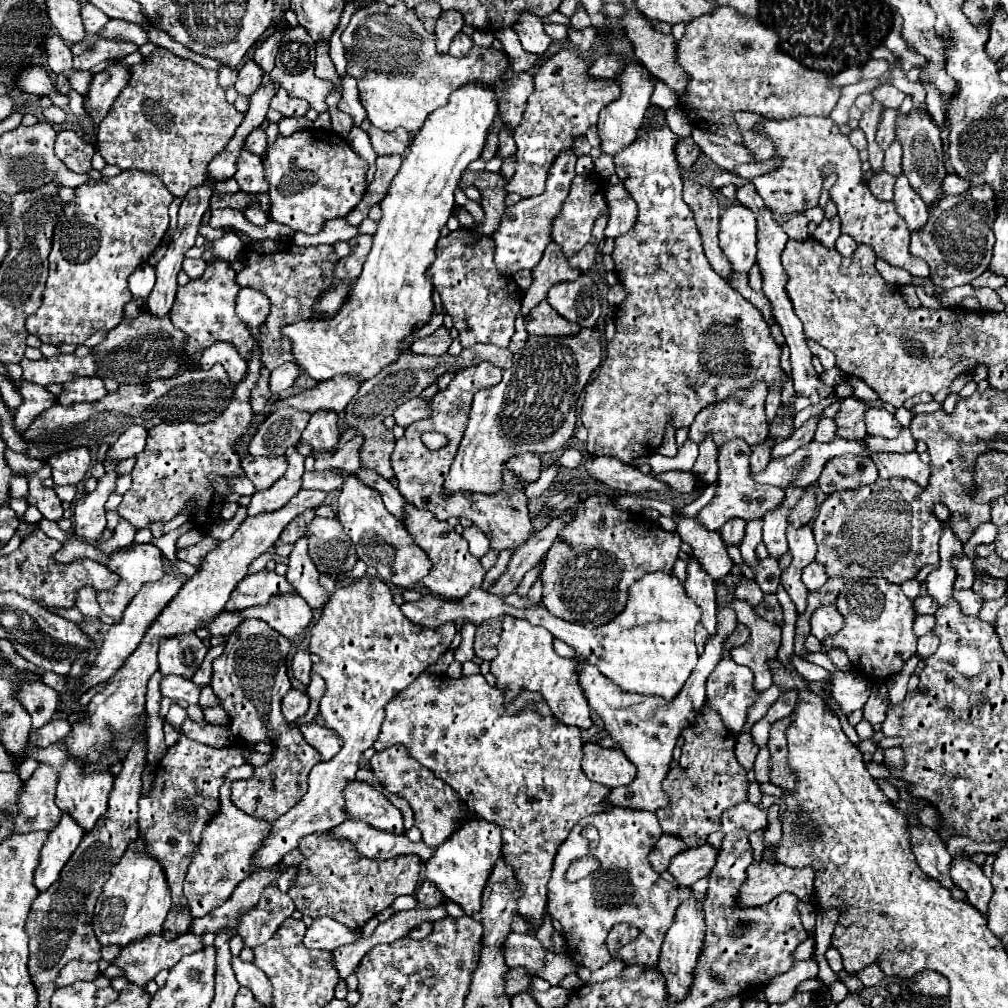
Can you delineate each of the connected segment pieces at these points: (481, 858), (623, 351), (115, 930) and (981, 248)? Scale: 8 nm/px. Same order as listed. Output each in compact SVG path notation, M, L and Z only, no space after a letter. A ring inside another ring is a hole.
M471 819L461 823L453 837L445 841L441 847L437 847L435 855L425 863L425 877L433 881L447 899L457 903L465 911L465 915L475 915L481 911L481 893L499 855L501 829L497 829L497 825L489 821Z
M649 109L641 129L637 129L635 141L613 157L619 179L639 205L637 223L629 233L615 239L615 251L611 255L615 273L629 297L613 315L617 333L613 341L607 343L605 359L595 379L585 387L581 407L581 423L589 431L585 441L589 455L611 455L623 463L655 453L671 417L677 429L689 427L701 409L723 401L737 389L749 389L757 381L765 381L767 385L789 381L779 367L781 347L775 343L761 313L709 265L693 221L693 211L681 197L683 179L675 159L679 139L669 127L651 127L655 115L657 111ZM713 325L729 325L731 329L713 329Z
M137 839L129 845L121 861L111 869L109 881L103 885L101 897L95 903L93 929L97 941L107 945L125 947L149 935L163 933L163 921L171 909L171 893L161 865L143 853L143 843Z
M989 185L971 187L963 195L947 195L929 209L929 229L911 235L911 255L923 259L931 269L931 281L937 287L951 289L967 285L989 269L995 245L993 217L997 215L993 189Z

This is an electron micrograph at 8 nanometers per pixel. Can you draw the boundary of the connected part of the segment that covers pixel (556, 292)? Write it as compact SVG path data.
M589 275L577 277L571 283L559 283L549 289L547 303L567 321L593 329L601 315L599 291Z

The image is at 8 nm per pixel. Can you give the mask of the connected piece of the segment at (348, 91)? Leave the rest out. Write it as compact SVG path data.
M343 77L341 79L341 101L339 101L339 111L345 111L347 115L353 117L353 125L359 127L367 115L365 115L365 109L359 101L359 91L357 91L357 81L353 77Z

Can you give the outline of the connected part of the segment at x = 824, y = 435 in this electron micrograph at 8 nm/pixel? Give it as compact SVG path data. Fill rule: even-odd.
M829 417L821 419L817 429L815 429L815 437L813 439L819 441L819 443L829 443L833 437L835 437L835 421L829 419Z

